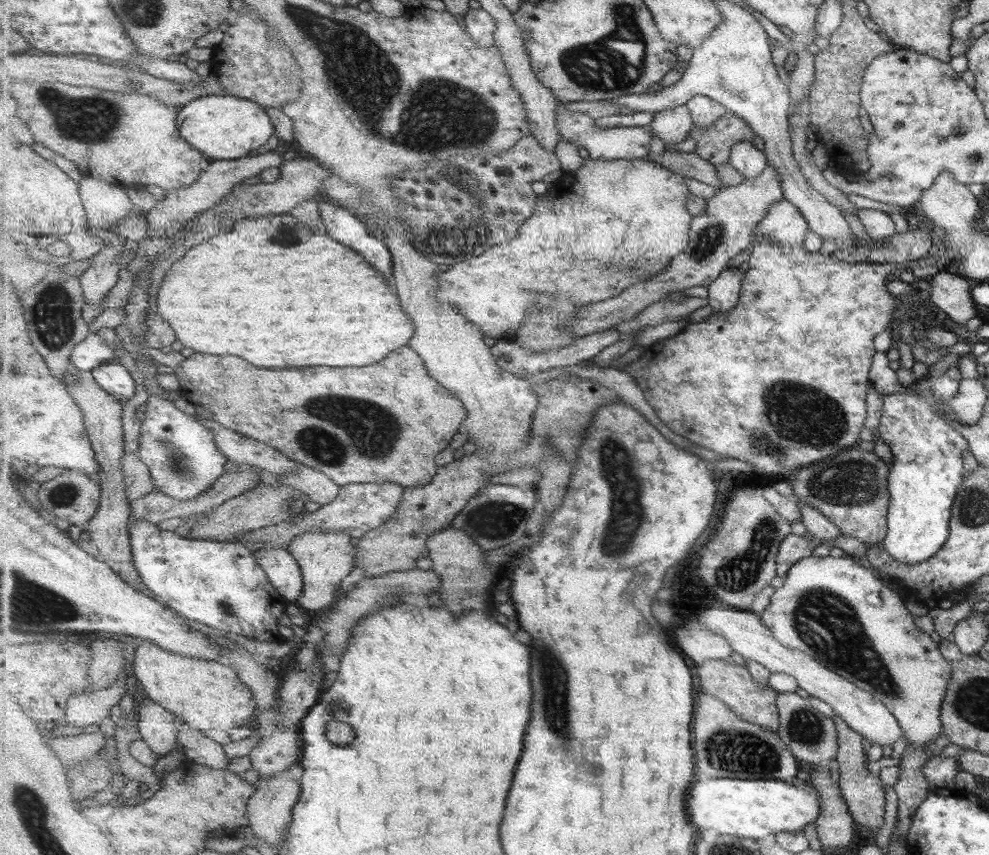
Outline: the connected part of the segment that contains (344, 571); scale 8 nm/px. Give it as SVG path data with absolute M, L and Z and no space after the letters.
M305 531L293 538L287 546L288 551L297 559L304 574L304 594L297 605L308 610L327 610L335 606L341 590L341 580L345 580L356 567L357 546L353 546L351 536L345 531Z

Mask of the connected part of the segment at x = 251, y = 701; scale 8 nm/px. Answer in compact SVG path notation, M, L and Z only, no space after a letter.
M138 642L131 666L144 692L157 704L199 731L245 727L256 716L258 706L253 691L226 662L173 654L155 642Z

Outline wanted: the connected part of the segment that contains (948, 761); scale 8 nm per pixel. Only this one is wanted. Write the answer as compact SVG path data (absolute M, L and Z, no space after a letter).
M932 756L927 764L921 766L921 774L929 790L951 789L954 787L954 778L959 772L958 758Z

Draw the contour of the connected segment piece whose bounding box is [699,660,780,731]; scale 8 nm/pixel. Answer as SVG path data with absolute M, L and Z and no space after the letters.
M708 660L699 665L701 686L705 692L720 698L728 704L742 719L768 727L773 731L780 728L780 714L776 703L778 692L771 686L760 684L752 677L752 671L745 665L733 663L731 660Z

